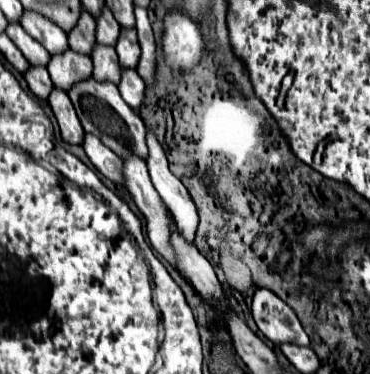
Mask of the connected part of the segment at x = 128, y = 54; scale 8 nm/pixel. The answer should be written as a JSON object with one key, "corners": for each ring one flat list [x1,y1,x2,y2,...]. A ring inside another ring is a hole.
{"corners":[[123,29,115,49,117,49,117,55,119,55,119,63,125,69,137,69,141,49,139,49,139,43,137,43,137,31,135,29],[125,35,129,35,129,37,125,37]]}

